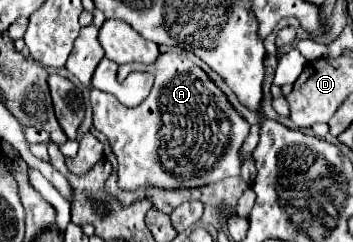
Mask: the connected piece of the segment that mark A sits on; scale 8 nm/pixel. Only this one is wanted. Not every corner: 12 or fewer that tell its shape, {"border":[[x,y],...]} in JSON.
{"border":[[185,55],[125,107],[91,89],[117,183],[191,189],[239,175],[249,123]]}

